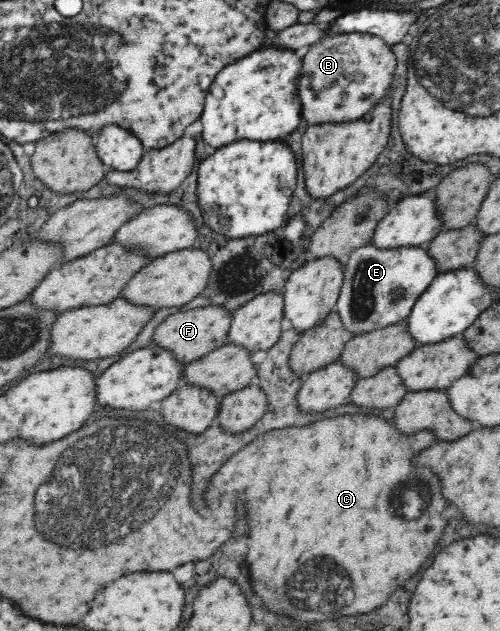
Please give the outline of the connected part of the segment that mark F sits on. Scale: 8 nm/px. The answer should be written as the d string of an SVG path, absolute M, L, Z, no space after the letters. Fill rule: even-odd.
M207 305L195 307L189 311L175 311L166 317L154 331L155 345L170 349L175 357L185 365L196 359L202 358L210 351L229 343L227 340L231 323L232 311L222 305Z

